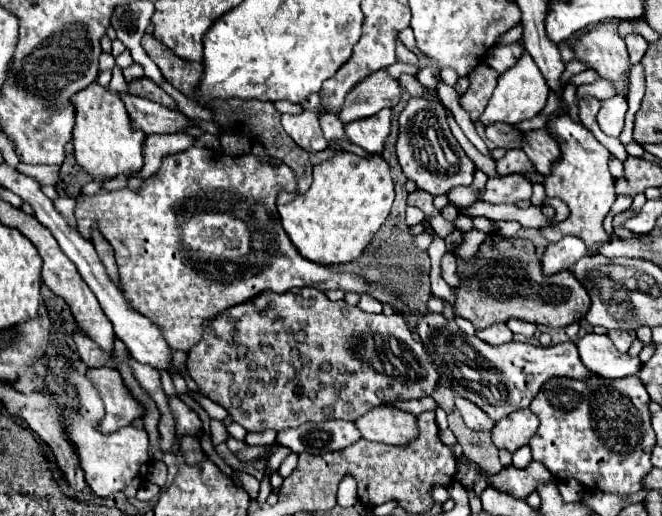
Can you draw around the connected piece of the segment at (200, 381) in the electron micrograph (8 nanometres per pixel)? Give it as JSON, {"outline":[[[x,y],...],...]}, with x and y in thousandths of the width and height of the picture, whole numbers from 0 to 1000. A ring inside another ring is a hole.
{"outline":[[[464,558],[440,562],[431,570],[397,566],[397,574],[391,574],[391,581],[376,581],[373,589],[358,589],[355,597],[346,597],[343,605],[331,609],[319,628],[313,628],[307,659],[282,686],[282,705],[289,713],[285,729],[301,748],[304,764],[310,764],[322,779],[334,783],[352,806],[352,814],[361,818],[376,837],[391,837],[391,833],[406,833],[406,829],[415,837],[424,837],[434,829],[449,829],[461,818],[488,818],[488,814],[503,814],[503,810],[539,814],[542,806],[548,806],[560,791],[576,787],[576,783],[588,783],[594,775],[633,775],[633,771],[651,767],[657,760],[657,748],[663,744],[663,721],[660,721],[657,705],[648,702],[648,690],[645,690],[636,659],[618,640],[609,612],[603,612],[603,609],[591,609],[591,612],[554,609],[554,605],[542,601],[539,593],[527,593],[518,581],[500,585],[479,558],[470,558],[467,566],[464,566]]]}

